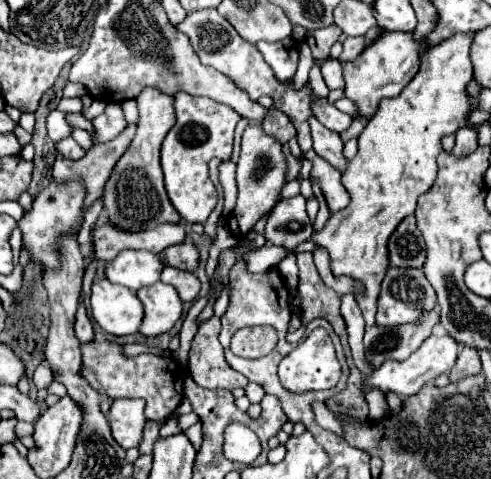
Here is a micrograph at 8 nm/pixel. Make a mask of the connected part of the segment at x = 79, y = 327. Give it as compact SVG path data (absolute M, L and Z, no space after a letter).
M80 302L80 308L78 308L78 314L76 314L74 330L76 330L76 338L80 340L80 344L86 344L86 342L92 342L92 340L94 340L92 322L90 322L90 318L88 318L86 308L84 308L84 304L82 304L82 302Z

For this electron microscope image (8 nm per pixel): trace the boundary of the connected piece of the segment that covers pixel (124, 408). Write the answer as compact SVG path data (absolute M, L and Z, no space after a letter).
M114 400L108 422L112 426L112 436L122 448L136 448L142 440L142 428L146 424L144 418L144 400Z

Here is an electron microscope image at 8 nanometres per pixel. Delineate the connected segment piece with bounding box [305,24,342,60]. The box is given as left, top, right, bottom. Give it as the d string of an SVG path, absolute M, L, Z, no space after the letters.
M332 24L326 28L317 29L316 32L306 32L305 41L309 45L315 60L326 59L330 55L330 46L338 42L342 32Z

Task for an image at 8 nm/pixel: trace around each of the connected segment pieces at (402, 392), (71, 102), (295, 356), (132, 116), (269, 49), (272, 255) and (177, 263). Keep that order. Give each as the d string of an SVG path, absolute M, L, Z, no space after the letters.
M432 334L432 336L428 336L428 338L424 340L424 344L422 344L410 358L406 358L404 362L388 360L388 362L384 362L380 368L376 368L374 374L366 380L366 386L368 386L368 388L374 388L374 386L376 386L376 388L380 388L382 392L392 390L392 392L396 392L400 398L412 396L412 394L416 394L424 384L432 382L436 376L448 372L448 370L454 366L456 356L458 356L458 348L460 348L460 344L458 344L456 340L452 340L452 336L448 336L448 334L444 334L444 336L434 336L434 334Z
M62 97L57 105L57 109L66 113L78 113L81 112L83 103L79 97L65 98Z
M314 328L308 338L304 338L278 366L278 376L282 386L292 394L304 394L308 390L330 390L338 384L342 370L334 354L332 340L324 328Z
M133 99L123 101L121 107L127 122L130 124L136 124L139 117L136 101Z
M292 38L280 40L280 42L258 42L256 48L262 52L266 64L274 70L278 80L290 80L296 74L298 66L298 46Z
M262 246L260 250L246 254L246 258L248 258L248 266L250 266L248 270L250 270L250 272L262 272L262 270L274 268L274 266L278 266L288 254L294 254L294 252L296 252L296 250L292 250L292 252L284 252L284 248Z
M182 242L182 244L170 246L160 254L160 258L166 266L186 270L186 272L194 272L198 266L198 250L192 242Z

